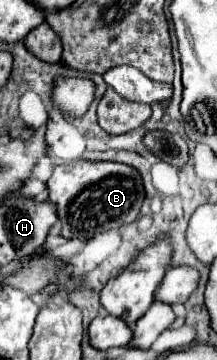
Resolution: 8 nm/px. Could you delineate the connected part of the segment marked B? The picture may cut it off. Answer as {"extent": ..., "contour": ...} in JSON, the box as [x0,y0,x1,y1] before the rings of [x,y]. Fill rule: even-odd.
{"extent":[46,161,144,239],"contour":[[[72,161],[58,165],[46,181],[48,201],[56,205],[58,221],[62,223],[62,237],[92,239],[98,231],[110,231],[132,223],[144,203],[144,187],[136,169],[112,161]]]}

